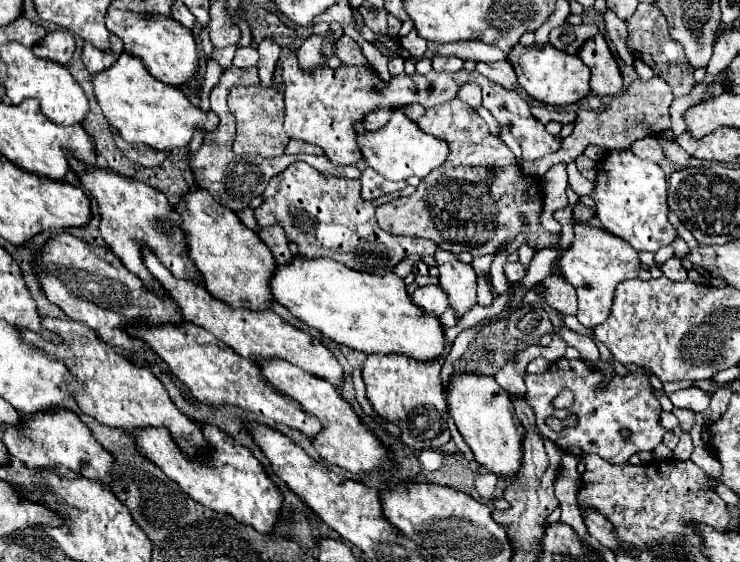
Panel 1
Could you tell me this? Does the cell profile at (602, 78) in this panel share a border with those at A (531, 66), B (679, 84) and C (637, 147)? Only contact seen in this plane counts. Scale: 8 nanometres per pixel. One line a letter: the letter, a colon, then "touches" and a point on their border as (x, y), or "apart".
A: touches (589, 70)
B: apart
C: apart

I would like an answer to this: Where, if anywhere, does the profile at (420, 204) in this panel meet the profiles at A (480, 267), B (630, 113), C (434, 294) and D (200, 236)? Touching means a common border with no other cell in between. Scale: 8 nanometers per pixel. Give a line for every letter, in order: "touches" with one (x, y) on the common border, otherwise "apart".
A: touches (481, 255)
B: touches (526, 174)
C: apart
D: apart

